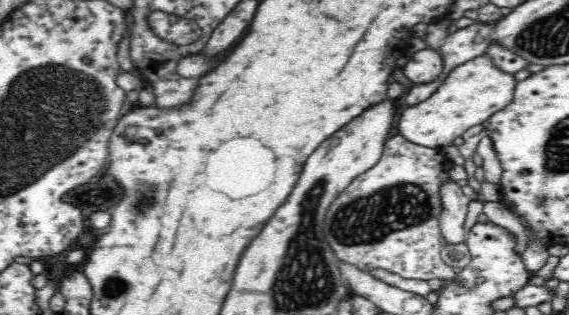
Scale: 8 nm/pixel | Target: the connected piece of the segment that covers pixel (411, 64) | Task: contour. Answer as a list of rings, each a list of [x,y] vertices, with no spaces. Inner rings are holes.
[[[425,48],[423,51],[411,53],[408,64],[402,70],[413,84],[429,84],[442,75],[443,58],[435,49]]]

